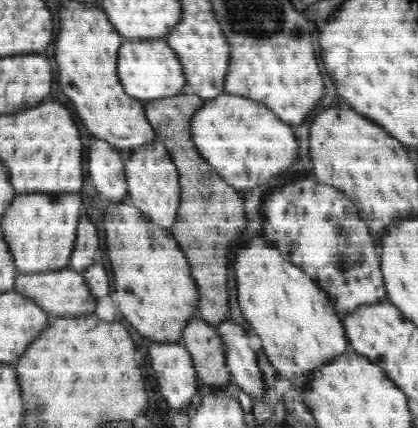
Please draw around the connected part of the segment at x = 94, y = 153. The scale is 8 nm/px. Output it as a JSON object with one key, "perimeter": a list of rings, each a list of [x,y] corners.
{"perimeter":[[[97,139],[97,141],[90,146],[89,150],[89,178],[93,183],[93,187],[97,189],[99,196],[104,200],[109,200],[112,205],[127,201],[128,189],[125,176],[125,169],[123,164],[126,156],[117,151],[111,144]]]}

